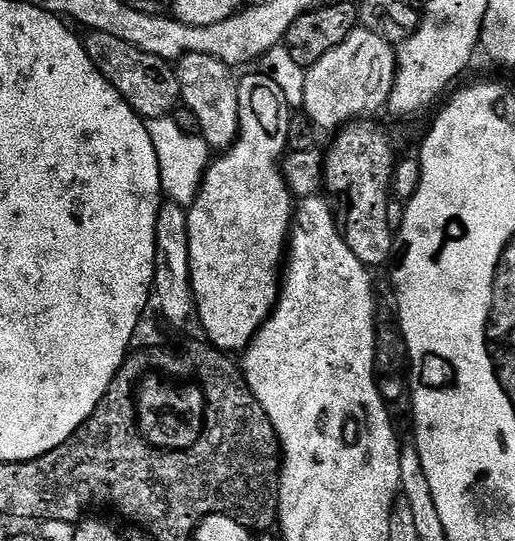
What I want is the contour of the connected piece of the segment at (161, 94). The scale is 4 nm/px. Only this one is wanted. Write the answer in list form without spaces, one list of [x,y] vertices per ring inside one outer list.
[[[90,32],[84,43],[88,58],[92,58],[96,70],[100,70],[100,74],[110,80],[110,85],[139,116],[146,120],[155,120],[161,116],[170,116],[179,107],[177,74],[167,61],[156,58],[156,54],[144,54],[144,50],[103,32]]]

